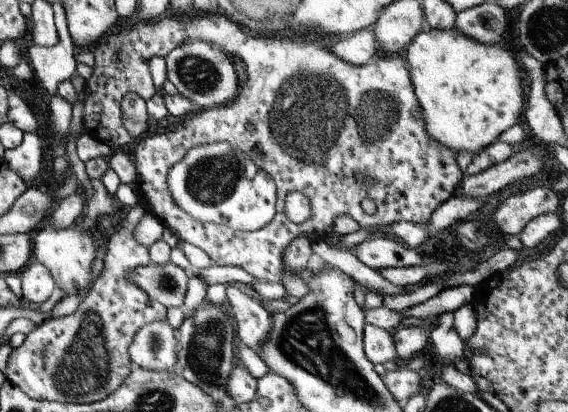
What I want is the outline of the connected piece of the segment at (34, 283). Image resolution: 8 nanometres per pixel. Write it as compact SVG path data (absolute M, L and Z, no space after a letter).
M38 262L30 263L22 273L18 274L21 281L21 299L24 302L40 305L50 297L54 282L43 265Z

